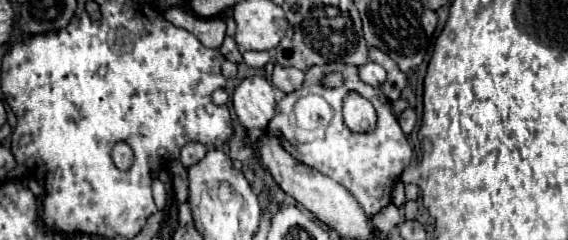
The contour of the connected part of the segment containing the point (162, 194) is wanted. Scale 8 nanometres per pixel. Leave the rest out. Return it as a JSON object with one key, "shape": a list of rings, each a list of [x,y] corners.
{"shape":[[[153,179],[152,194],[157,208],[163,210],[167,205],[167,191],[165,185],[159,179]]]}

